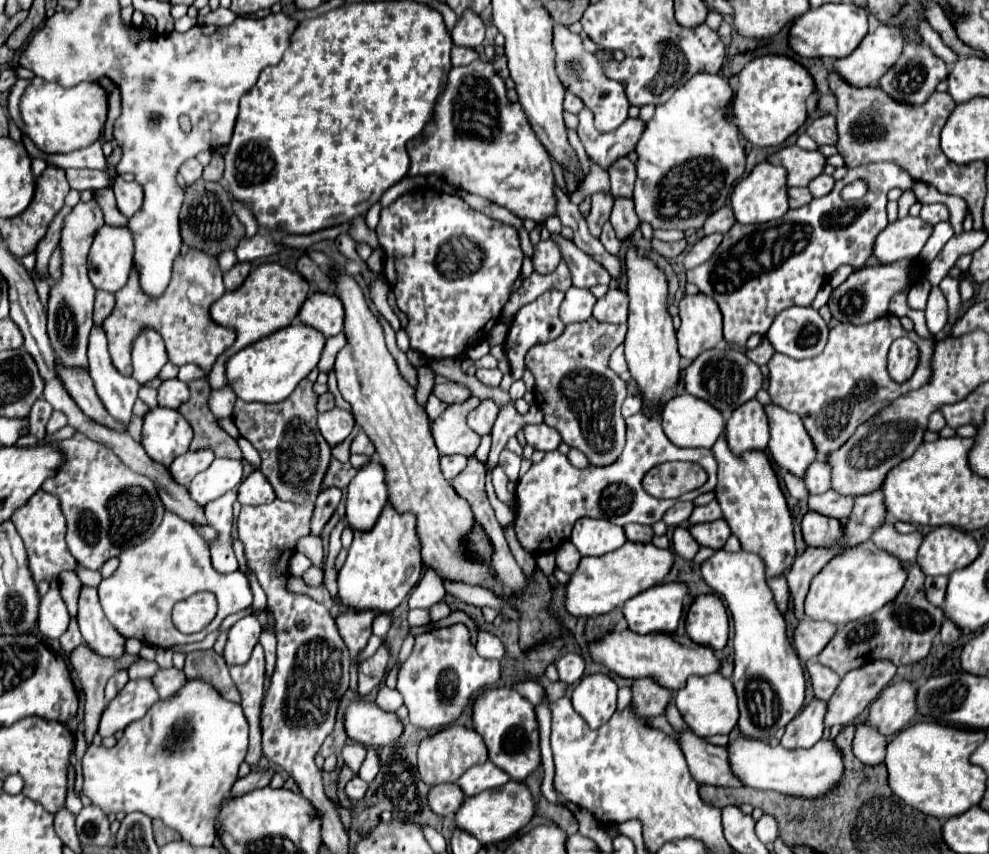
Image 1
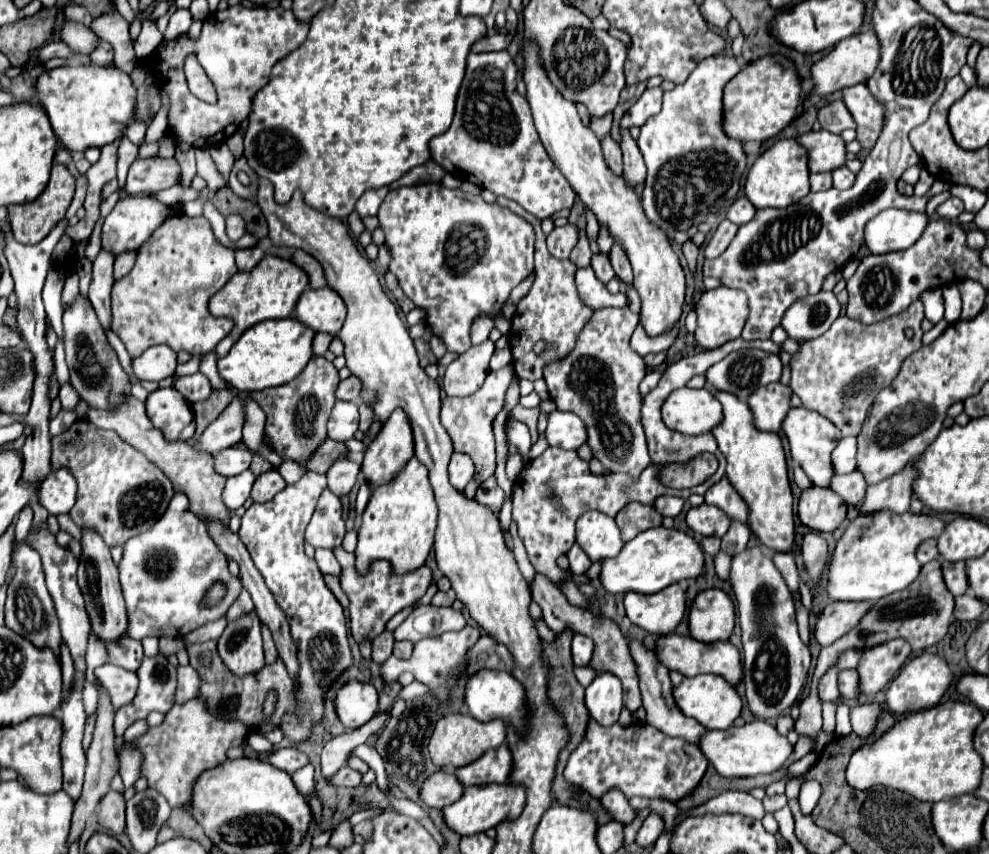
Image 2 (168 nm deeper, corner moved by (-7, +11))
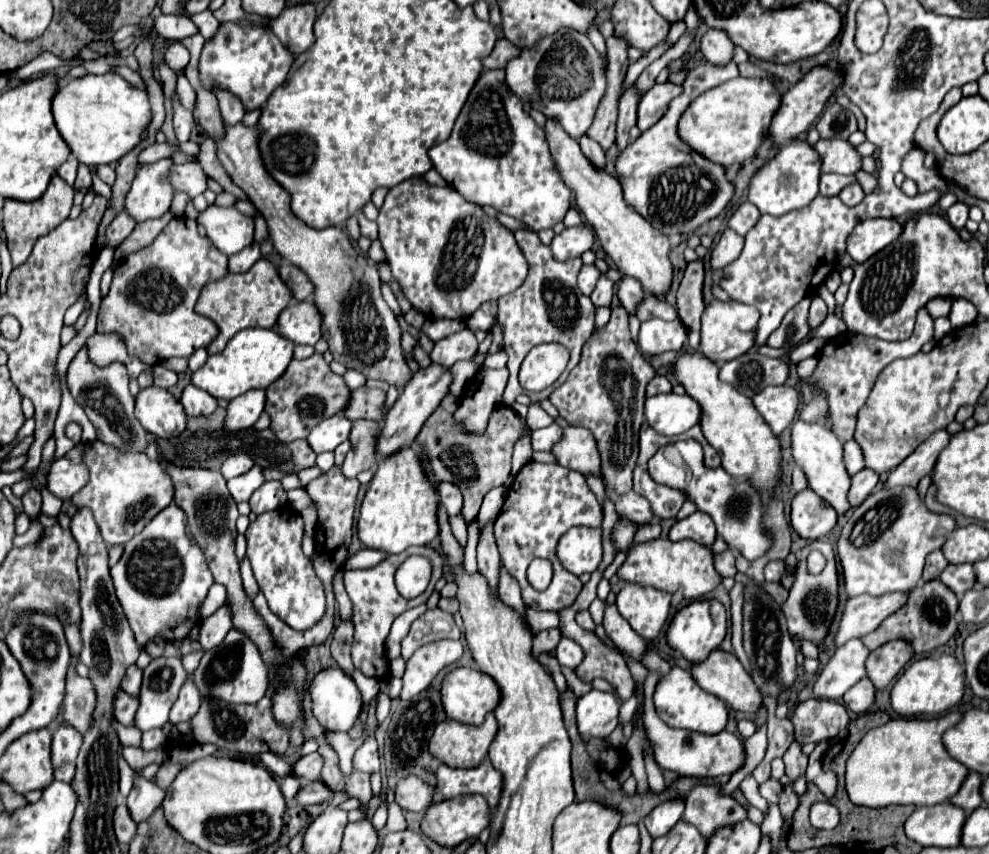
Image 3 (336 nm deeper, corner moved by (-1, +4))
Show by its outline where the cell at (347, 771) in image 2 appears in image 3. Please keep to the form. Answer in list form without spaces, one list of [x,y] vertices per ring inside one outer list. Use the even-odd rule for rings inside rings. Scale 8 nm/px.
[[[314,780],[314,782],[304,782],[296,800],[300,804],[320,804],[332,798],[332,792],[322,784],[322,780]]]

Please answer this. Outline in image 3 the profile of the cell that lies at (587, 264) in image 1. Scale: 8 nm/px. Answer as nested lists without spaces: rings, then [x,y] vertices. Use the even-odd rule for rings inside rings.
[[[602,274],[598,278],[598,284],[596,284],[594,292],[590,294],[590,300],[594,302],[594,306],[610,306],[612,294],[614,294],[614,282],[608,280],[606,274]]]

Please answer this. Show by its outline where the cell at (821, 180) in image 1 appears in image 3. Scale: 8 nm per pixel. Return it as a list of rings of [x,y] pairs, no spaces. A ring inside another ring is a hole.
[[[848,184],[840,194],[838,194],[838,198],[844,202],[844,204],[848,204],[848,206],[854,206],[854,204],[858,204],[858,200],[862,200],[864,198],[864,190],[860,188],[860,184]]]

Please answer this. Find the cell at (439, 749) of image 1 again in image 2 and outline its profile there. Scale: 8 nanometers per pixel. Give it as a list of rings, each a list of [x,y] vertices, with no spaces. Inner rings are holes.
[[[450,713],[450,715],[444,715],[436,723],[434,733],[430,737],[430,743],[428,743],[428,751],[430,751],[430,759],[432,759],[434,765],[438,765],[438,767],[444,767],[444,765],[460,767],[460,765],[476,761],[488,749],[500,747],[504,741],[506,741],[506,725],[504,725],[504,721],[494,719],[494,721],[488,721],[488,723],[482,723],[482,721],[476,721],[470,715]]]

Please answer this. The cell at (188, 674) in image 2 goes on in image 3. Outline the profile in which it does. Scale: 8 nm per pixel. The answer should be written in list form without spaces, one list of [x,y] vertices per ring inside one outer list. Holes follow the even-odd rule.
[[[188,678],[186,684],[180,688],[180,696],[176,700],[176,704],[170,710],[170,722],[178,724],[178,722],[188,722],[200,708],[200,692],[198,688],[194,688],[194,682]]]

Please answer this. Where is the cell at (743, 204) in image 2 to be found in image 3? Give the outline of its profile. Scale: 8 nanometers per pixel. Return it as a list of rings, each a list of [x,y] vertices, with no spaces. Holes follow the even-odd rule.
[[[744,202],[744,204],[740,204],[740,206],[736,208],[736,212],[730,216],[728,226],[730,226],[736,234],[746,236],[746,232],[756,224],[758,218],[760,218],[758,208],[754,208],[754,204],[750,204],[750,202]]]

